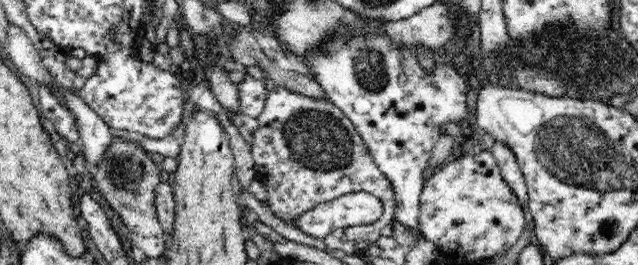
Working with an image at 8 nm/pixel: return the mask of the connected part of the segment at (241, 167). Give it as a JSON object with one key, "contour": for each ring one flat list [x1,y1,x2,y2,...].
{"contour":[[224,111,216,115,225,129,227,139,230,141,230,148,234,157,234,172,242,186,248,188,253,182,254,174,256,173,251,146,245,141,242,135,243,130,229,120]]}

